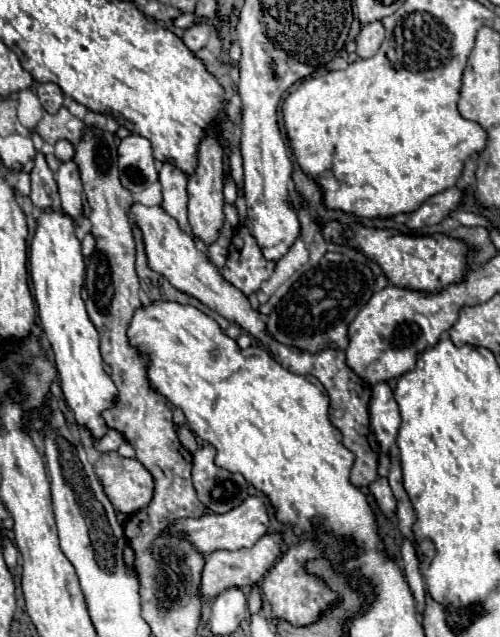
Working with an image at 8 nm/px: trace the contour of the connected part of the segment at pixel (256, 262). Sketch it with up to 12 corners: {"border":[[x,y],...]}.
{"border":[[248,227],[230,243],[222,277],[256,293],[276,263],[264,259]]}

